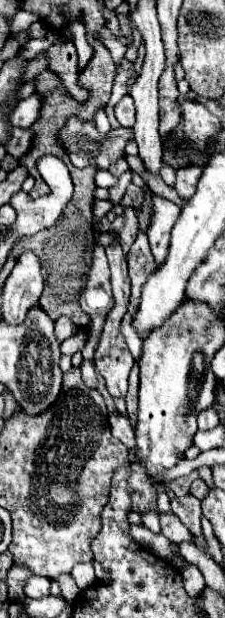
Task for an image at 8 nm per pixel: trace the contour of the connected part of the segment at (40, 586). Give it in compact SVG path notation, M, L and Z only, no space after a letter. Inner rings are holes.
M30 577L24 585L24 595L30 599L42 599L50 595L50 581L46 577Z

